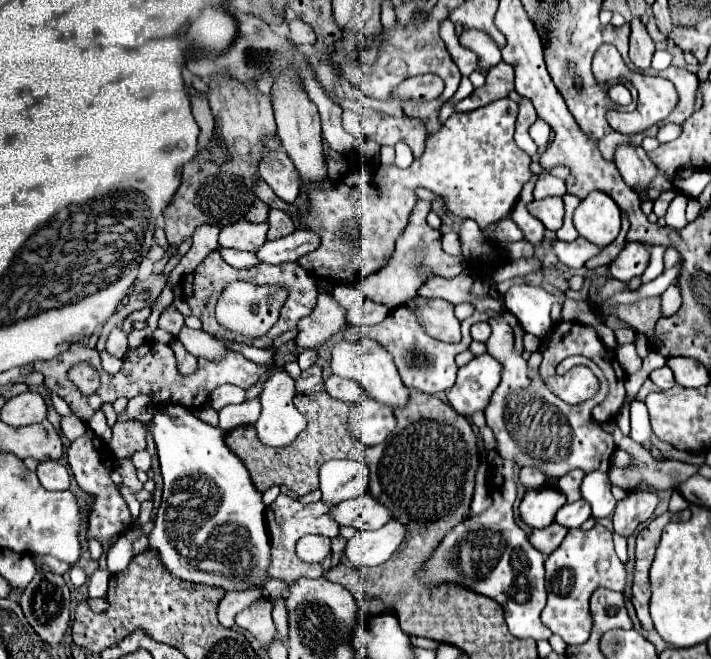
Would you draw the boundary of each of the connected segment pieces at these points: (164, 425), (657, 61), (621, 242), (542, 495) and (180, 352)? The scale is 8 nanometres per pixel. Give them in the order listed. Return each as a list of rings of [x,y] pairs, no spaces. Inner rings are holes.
[[[162,406],[154,410],[154,418],[152,418],[152,436],[154,442],[158,446],[158,456],[160,456],[160,470],[162,470],[162,478],[164,478],[164,494],[162,494],[162,504],[156,512],[154,518],[154,528],[148,534],[148,548],[154,550],[160,558],[160,562],[166,566],[166,570],[186,582],[192,584],[206,584],[206,586],[220,586],[224,590],[250,590],[254,586],[264,586],[268,582],[268,568],[270,568],[270,538],[268,538],[268,528],[266,528],[266,520],[264,520],[264,502],[262,502],[262,494],[254,488],[248,468],[242,464],[242,460],[226,446],[224,442],[224,432],[218,426],[210,426],[206,422],[202,422],[200,418],[196,418],[190,410],[182,408],[182,406]]]
[[[656,50],[654,52],[654,60],[652,60],[652,68],[656,70],[664,70],[672,64],[672,54],[668,50]]]
[[[622,212],[622,232],[620,232],[620,236],[610,244],[610,246],[606,246],[598,256],[594,256],[592,260],[588,260],[586,262],[586,268],[590,268],[590,270],[594,270],[594,268],[600,268],[600,266],[608,266],[618,254],[620,254],[620,250],[626,246],[626,232],[628,232],[628,218],[626,218],[626,214]]]
[[[540,488],[540,490],[526,490],[520,502],[520,518],[530,528],[546,528],[554,522],[556,512],[566,504],[562,492],[554,488]]]
[[[174,338],[174,340],[170,342],[170,346],[172,346],[174,354],[176,354],[176,362],[178,362],[178,372],[180,372],[182,376],[194,374],[194,372],[198,370],[197,358],[190,354],[184,348],[184,346],[182,346],[182,342],[180,342],[178,338]]]

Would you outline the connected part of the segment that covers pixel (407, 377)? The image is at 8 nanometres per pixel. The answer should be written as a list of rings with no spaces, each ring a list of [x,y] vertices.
[[[400,306],[396,310],[392,310],[380,324],[376,326],[368,326],[368,328],[354,328],[354,326],[348,326],[344,330],[344,338],[354,342],[358,336],[362,338],[370,338],[370,340],[376,340],[388,354],[394,356],[394,364],[400,372],[400,378],[404,382],[404,386],[408,388],[416,388],[420,392],[426,392],[426,394],[438,394],[438,392],[446,392],[454,386],[456,382],[456,362],[454,362],[454,356],[468,350],[470,342],[472,342],[472,336],[470,336],[470,326],[476,324],[476,322],[482,322],[482,320],[490,320],[488,314],[482,314],[482,312],[474,312],[470,318],[466,318],[462,322],[462,340],[458,344],[448,344],[448,342],[438,342],[434,338],[430,338],[422,328],[420,324],[416,322],[416,316],[412,310],[408,310],[406,306]]]

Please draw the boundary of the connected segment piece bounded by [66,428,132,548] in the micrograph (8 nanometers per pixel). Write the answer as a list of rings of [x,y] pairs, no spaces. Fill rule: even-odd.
[[[90,428],[86,430],[86,434],[82,438],[74,440],[70,444],[66,458],[68,458],[68,466],[74,474],[80,490],[84,490],[86,494],[90,494],[94,498],[92,512],[90,512],[90,518],[88,518],[86,538],[88,540],[96,538],[102,544],[102,548],[106,548],[110,544],[112,536],[120,536],[120,534],[128,532],[130,526],[132,526],[132,514],[128,510],[128,504],[124,502],[118,486],[110,478],[110,474],[114,472],[114,466],[116,466],[116,458],[110,452],[110,446],[102,438],[98,438]]]

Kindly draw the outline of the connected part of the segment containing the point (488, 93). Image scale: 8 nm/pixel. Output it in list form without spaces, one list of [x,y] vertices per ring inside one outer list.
[[[500,62],[494,68],[488,70],[486,74],[486,84],[482,88],[476,88],[470,96],[466,96],[464,100],[460,100],[454,110],[456,112],[470,112],[476,110],[480,106],[486,106],[494,100],[506,98],[506,94],[514,88],[514,68],[510,68],[510,64]]]

